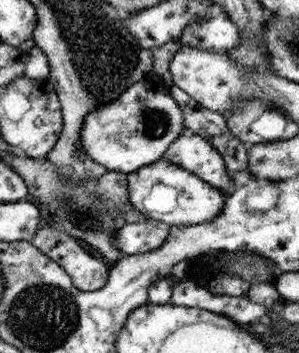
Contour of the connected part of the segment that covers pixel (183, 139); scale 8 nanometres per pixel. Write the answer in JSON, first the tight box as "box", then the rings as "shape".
{"box":[162,133,234,190],"shape":[[[183,133],[166,146],[162,160],[191,172],[206,185],[218,190],[234,185],[218,151],[198,135]]]}

